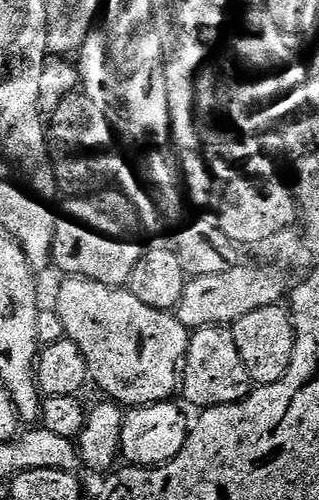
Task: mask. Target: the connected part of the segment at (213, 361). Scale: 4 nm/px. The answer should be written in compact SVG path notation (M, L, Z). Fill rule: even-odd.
M202 327L190 337L190 351L181 372L181 390L182 386L188 402L198 410L216 408L222 404L238 404L252 395L251 375L241 358L234 335L226 327Z

